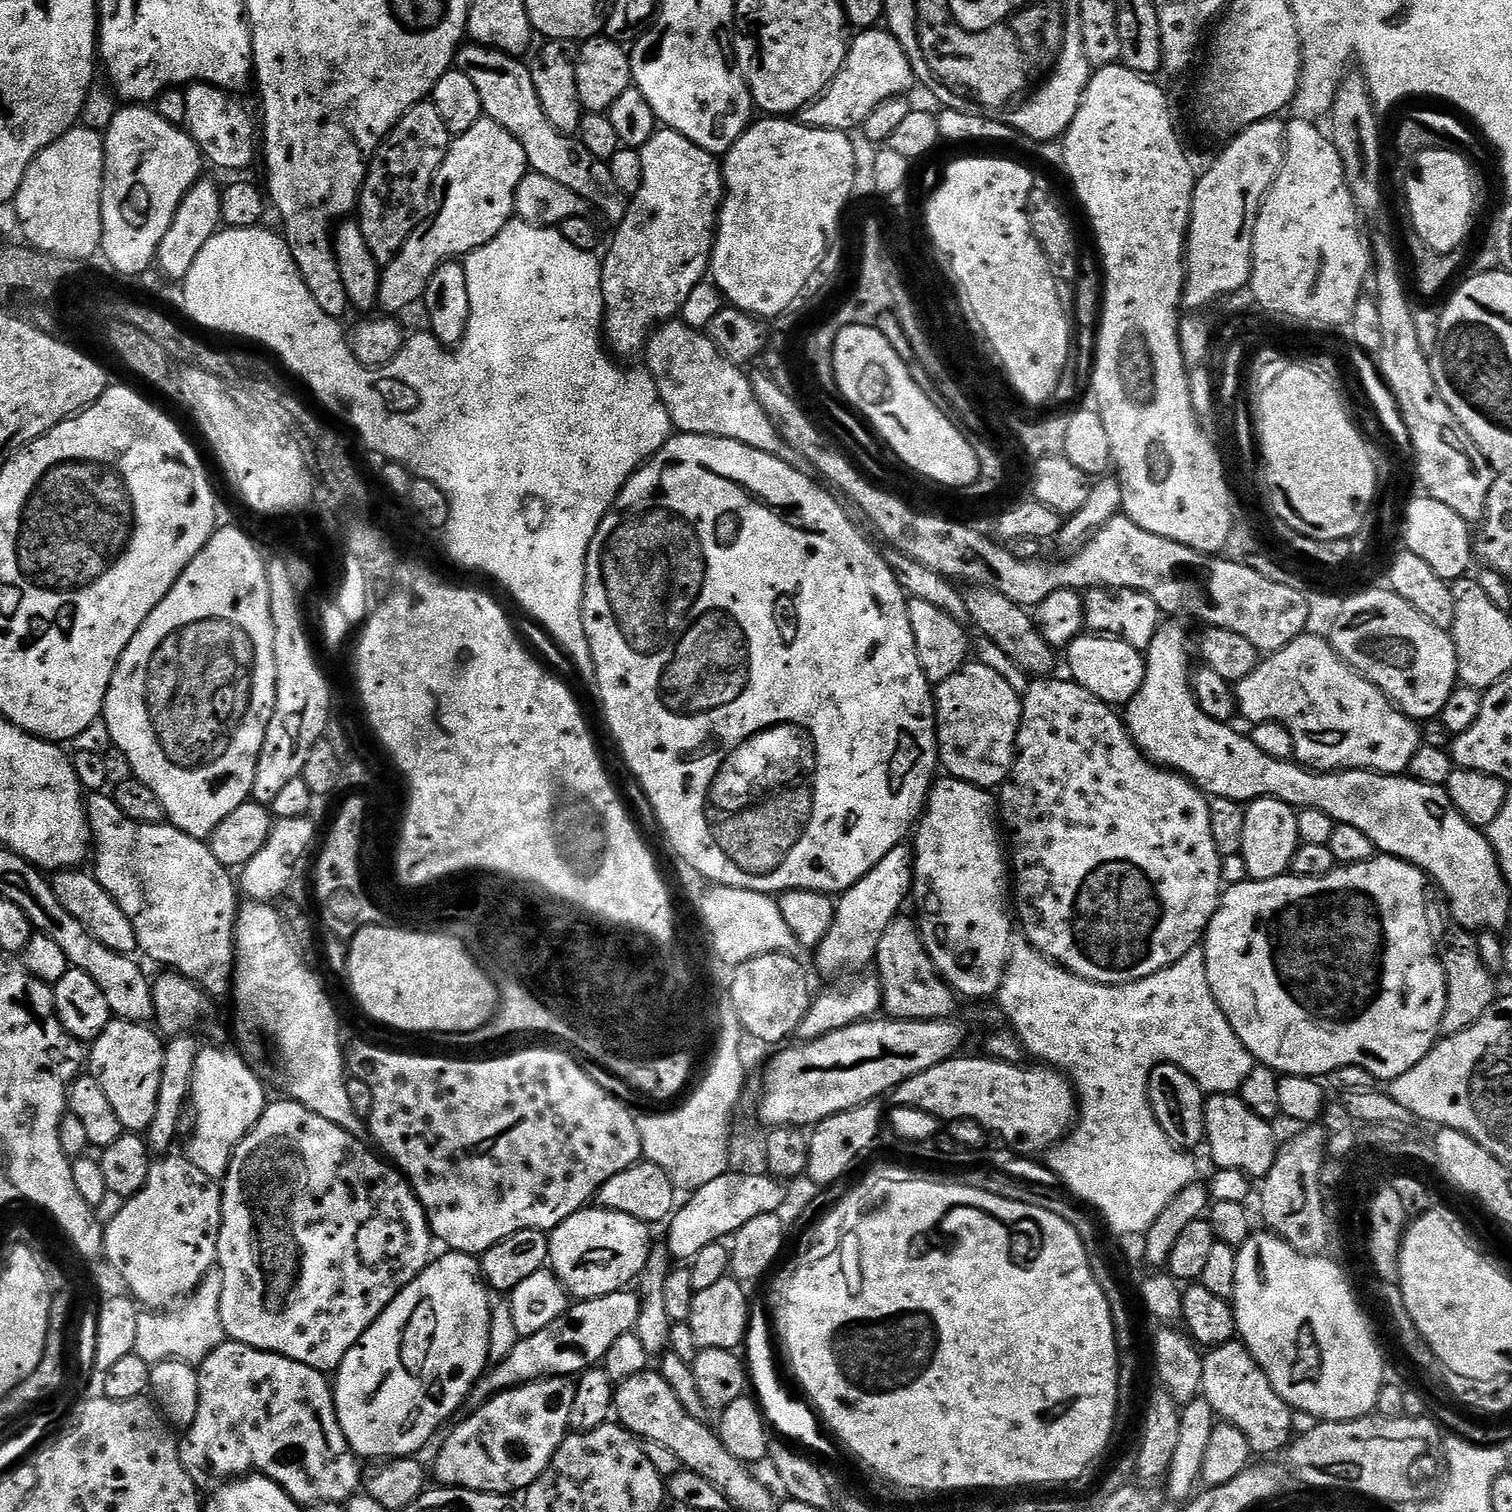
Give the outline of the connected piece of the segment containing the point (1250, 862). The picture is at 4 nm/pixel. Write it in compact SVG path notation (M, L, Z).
M1264 796L1253 800L1244 810L1244 829L1242 830L1242 850L1244 868L1249 880L1273 880L1285 875L1291 869L1294 854L1300 848L1298 834L1298 812L1286 802L1274 796Z

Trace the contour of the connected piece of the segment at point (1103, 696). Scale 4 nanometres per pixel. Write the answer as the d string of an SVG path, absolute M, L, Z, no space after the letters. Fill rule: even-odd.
M1081 634L1068 645L1068 668L1071 679L1080 684L1090 694L1094 694L1103 704L1127 706L1138 694L1146 678L1146 656L1143 651L1130 646L1125 640L1099 634Z

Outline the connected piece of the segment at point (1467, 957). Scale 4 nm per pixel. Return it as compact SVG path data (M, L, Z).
M1463 930L1455 933L1448 940L1448 945L1443 945L1439 953L1440 965L1444 968L1444 977L1446 978L1446 1010L1442 1014L1440 1031L1444 1036L1456 1036L1462 1030L1474 1026L1482 1014L1498 998L1496 992L1497 977L1482 962L1478 954L1476 945L1476 936L1473 933Z

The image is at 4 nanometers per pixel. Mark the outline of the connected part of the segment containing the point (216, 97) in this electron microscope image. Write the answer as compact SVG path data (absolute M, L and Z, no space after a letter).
M189 84L186 88L186 118L183 127L193 142L200 148L200 155L216 168L225 168L232 174L240 174L243 168L258 160L258 149L262 136L258 131L258 120L248 113L239 95L215 88L213 84Z

